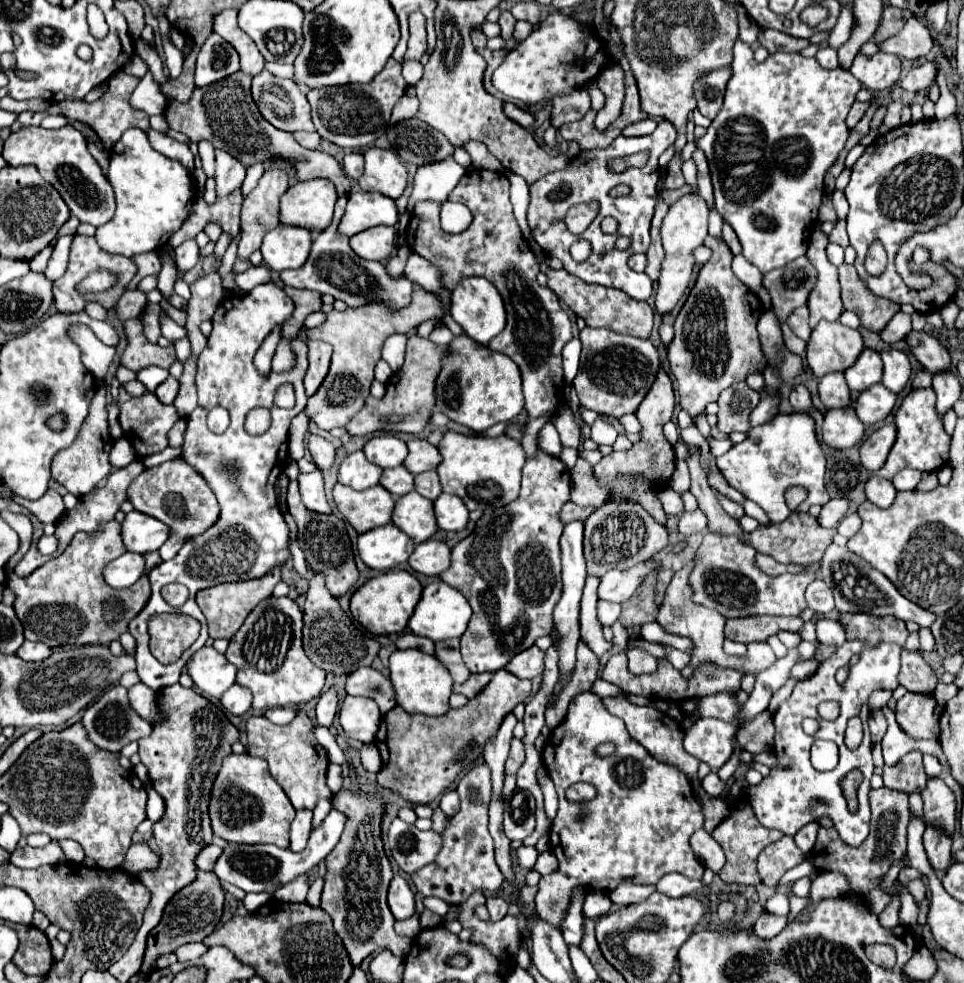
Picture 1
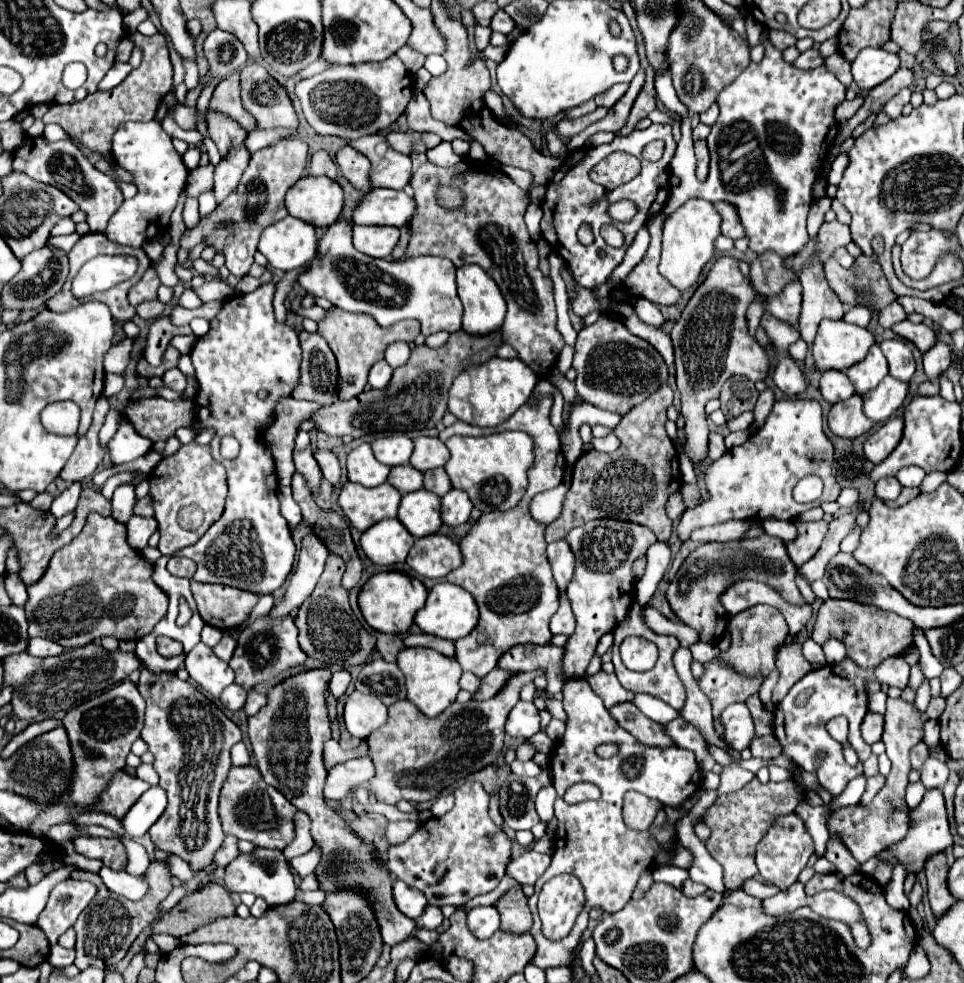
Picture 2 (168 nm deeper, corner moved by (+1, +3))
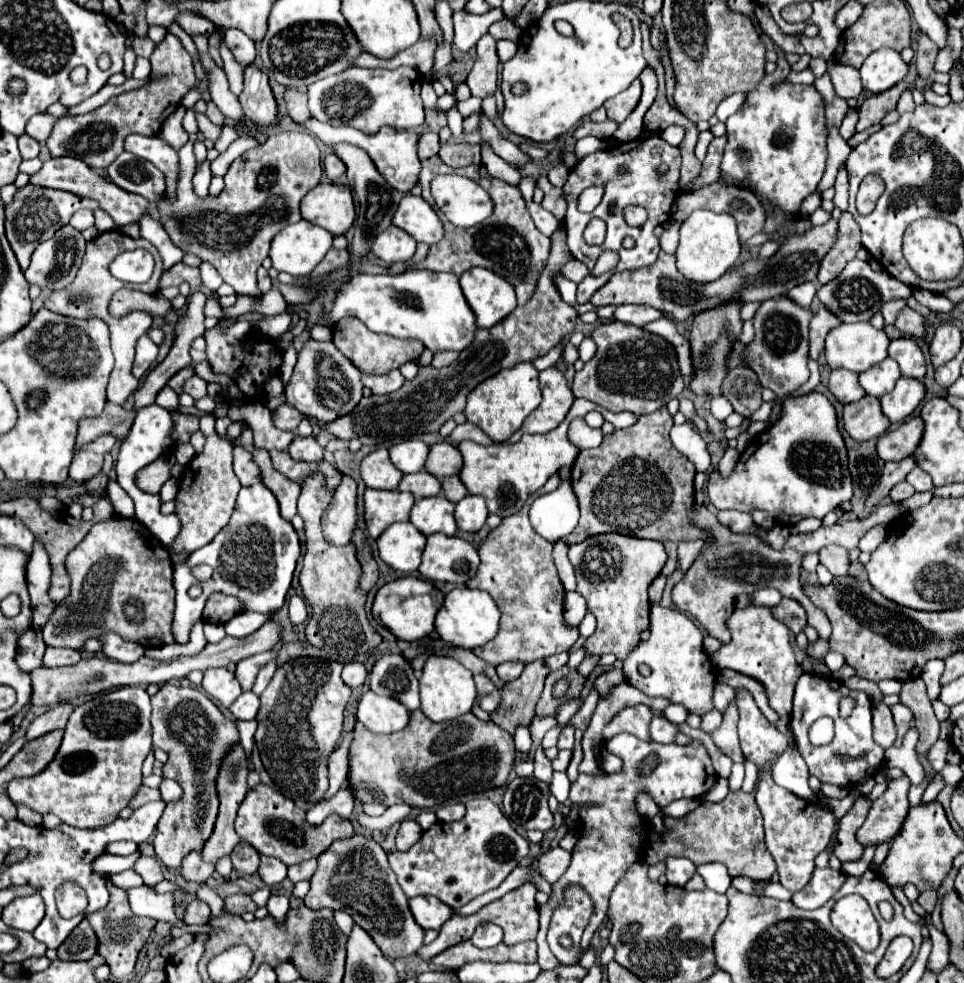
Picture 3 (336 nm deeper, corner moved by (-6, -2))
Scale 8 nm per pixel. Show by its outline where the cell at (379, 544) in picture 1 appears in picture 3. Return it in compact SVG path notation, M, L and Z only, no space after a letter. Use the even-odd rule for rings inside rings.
M409 521L393 523L379 539L379 557L393 569L411 573L421 563L421 553L425 547L425 535L415 529Z

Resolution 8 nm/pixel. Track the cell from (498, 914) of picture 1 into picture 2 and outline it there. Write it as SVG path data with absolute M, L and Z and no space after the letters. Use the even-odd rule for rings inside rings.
M478 906L468 912L466 922L470 932L476 938L484 940L484 938L490 938L500 928L500 914L496 912L494 906Z

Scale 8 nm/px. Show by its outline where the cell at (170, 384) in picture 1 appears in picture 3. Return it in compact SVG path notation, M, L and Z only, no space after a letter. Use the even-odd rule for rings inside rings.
M193 375L193 377L189 377L189 379L185 381L183 391L189 393L193 399L201 399L201 397L207 395L207 383L205 383L201 377Z

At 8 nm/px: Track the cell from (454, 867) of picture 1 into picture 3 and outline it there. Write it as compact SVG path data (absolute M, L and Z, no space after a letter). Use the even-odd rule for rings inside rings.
M471 799L463 819L449 825L435 823L407 851L393 851L389 865L407 897L433 895L451 909L499 887L505 877L527 857L529 841L521 837L491 799Z

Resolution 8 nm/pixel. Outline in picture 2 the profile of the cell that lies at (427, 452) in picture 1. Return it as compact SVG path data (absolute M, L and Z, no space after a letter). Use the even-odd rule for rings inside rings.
M420 436L414 440L414 452L412 452L410 464L416 466L416 470L426 472L432 468L440 468L448 462L448 458L450 458L450 452L440 438Z

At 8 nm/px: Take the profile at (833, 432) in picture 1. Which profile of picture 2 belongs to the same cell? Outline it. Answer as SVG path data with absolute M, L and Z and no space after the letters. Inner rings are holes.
M854 394L848 400L836 402L828 414L830 430L846 440L854 440L874 428L874 422L862 412L862 396Z

